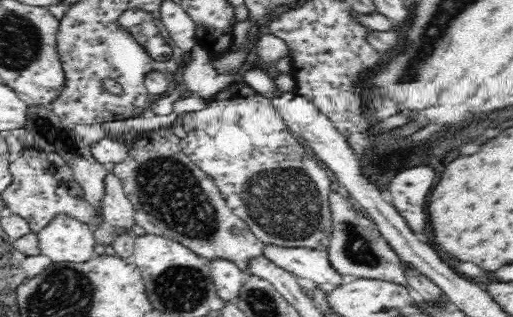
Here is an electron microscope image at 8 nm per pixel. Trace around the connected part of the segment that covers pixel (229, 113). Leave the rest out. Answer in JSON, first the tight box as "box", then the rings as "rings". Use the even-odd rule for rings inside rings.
{"box":[179,80,333,250],"rings":[[[230,80],[230,85],[213,95],[209,104],[198,111],[180,115],[186,137],[179,141],[185,153],[204,173],[207,173],[223,193],[234,216],[242,219],[258,241],[280,247],[311,247],[320,250],[319,239],[333,231],[331,220],[332,180],[318,159],[308,155],[276,111],[268,98],[246,82]]]}

